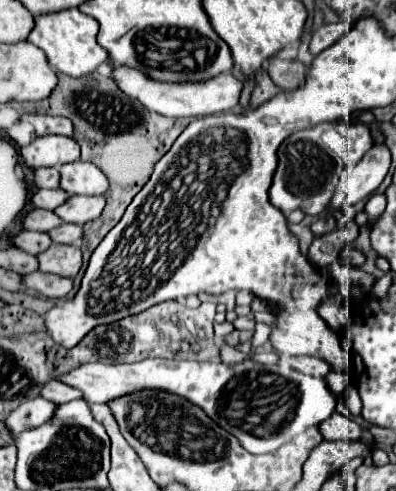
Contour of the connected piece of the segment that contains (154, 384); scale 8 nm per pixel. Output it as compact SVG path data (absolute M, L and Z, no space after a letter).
M145 359L139 363L85 363L75 371L63 375L59 381L77 387L83 391L87 403L109 403L111 399L119 399L123 395L131 395L143 389L157 389L175 393L197 407L201 407L215 423L219 423L225 431L235 435L241 445L249 453L265 453L275 451L291 437L303 433L311 425L319 425L335 413L335 395L327 389L323 379L303 375L299 371L281 369L273 365L259 365L253 361L245 361L239 365L225 365L225 363L197 363L197 361L169 361L169 359Z

